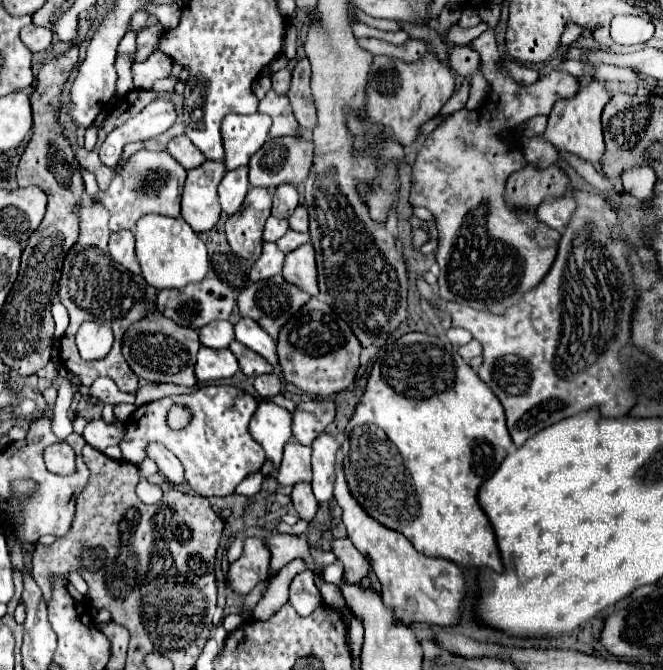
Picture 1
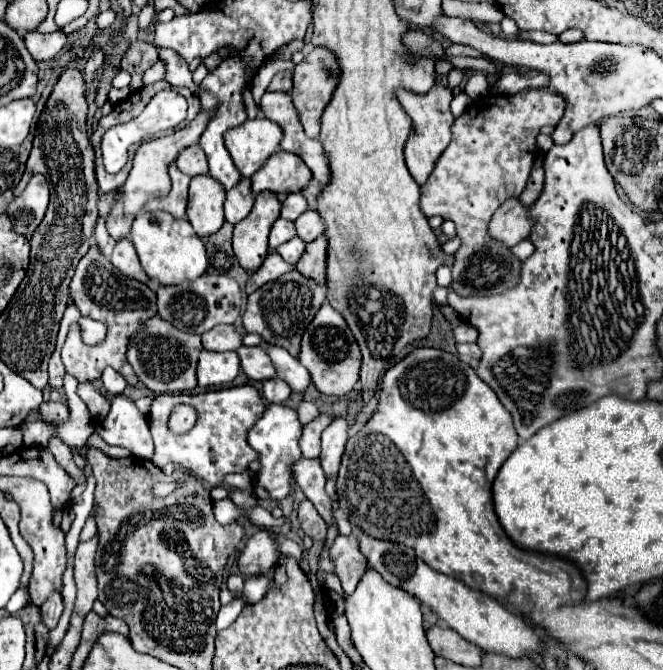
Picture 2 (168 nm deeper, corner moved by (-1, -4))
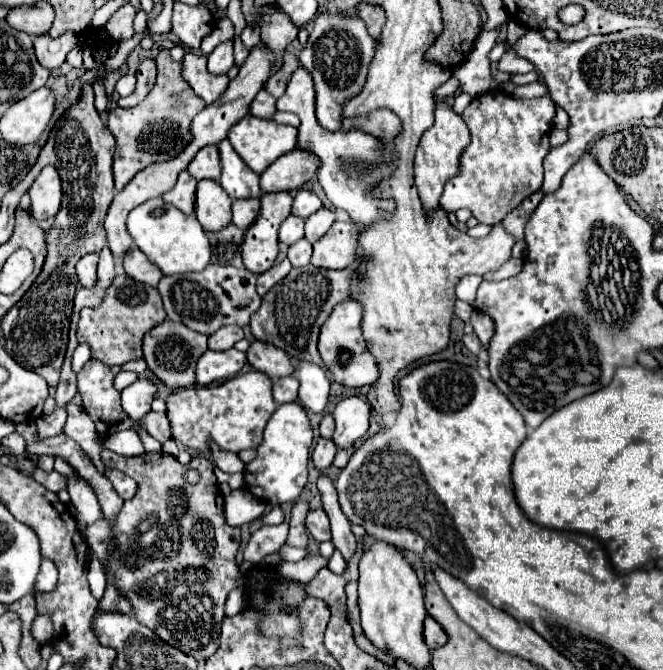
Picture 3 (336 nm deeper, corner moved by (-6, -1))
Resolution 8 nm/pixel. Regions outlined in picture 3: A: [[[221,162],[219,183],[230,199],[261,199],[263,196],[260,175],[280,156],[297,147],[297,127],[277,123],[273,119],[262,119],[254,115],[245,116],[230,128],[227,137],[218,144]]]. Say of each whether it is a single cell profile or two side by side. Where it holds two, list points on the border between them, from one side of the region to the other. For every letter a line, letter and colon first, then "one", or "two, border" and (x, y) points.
A: two, border (227, 137), (237, 155), (258, 175)

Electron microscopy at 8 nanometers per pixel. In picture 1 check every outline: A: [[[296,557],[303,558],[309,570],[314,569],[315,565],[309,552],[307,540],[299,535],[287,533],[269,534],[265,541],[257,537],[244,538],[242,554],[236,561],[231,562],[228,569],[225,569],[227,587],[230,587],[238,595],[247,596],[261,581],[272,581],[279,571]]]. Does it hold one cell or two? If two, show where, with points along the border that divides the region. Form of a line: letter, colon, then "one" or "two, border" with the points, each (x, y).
A: two, border (264, 541), (268, 550), (267, 580)

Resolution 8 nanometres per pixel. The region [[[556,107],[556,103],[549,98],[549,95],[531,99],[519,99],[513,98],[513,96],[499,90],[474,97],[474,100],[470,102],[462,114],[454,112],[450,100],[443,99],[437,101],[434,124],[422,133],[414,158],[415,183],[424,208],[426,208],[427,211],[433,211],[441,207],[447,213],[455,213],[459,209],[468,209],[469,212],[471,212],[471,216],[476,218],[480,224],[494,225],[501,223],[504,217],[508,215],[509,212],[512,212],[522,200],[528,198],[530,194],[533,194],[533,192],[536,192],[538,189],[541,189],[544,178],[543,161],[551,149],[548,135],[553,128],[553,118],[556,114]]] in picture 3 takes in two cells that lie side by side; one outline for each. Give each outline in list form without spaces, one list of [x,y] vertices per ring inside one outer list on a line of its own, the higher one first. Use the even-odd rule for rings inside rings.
[[[497,90],[474,97],[461,114],[469,128],[471,139],[461,152],[458,172],[445,184],[440,195],[439,207],[447,213],[468,209],[480,224],[494,225],[501,223],[522,200],[541,189],[544,178],[543,161],[551,149],[548,135],[553,128],[556,107],[549,95],[519,99]]]
[[[448,99],[437,101],[434,124],[422,133],[414,158],[415,183],[420,201],[427,211],[438,209],[445,184],[458,172],[461,152],[470,139],[469,128],[462,115],[454,112],[452,102]]]

